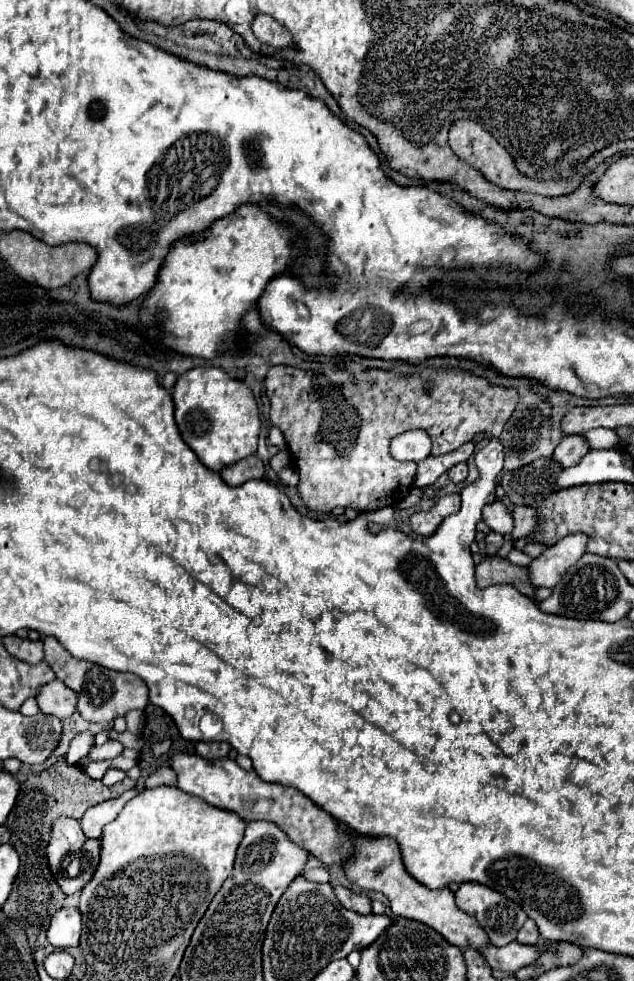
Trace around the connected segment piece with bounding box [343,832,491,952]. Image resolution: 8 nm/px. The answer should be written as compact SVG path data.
M349 832L349 836L351 836L351 842L355 844L355 856L349 858L343 868L345 868L345 874L349 876L349 880L353 884L357 884L359 888L365 888L365 890L383 892L391 902L393 914L405 916L405 918L411 918L411 920L419 920L423 924L429 924L451 946L475 948L477 952L491 946L491 942L487 940L487 932L483 932L483 928L477 924L477 920L467 916L465 912L461 912L457 908L455 896L453 896L451 890L447 890L447 888L429 890L427 886L419 884L405 870L403 862L401 862L399 848L397 848L397 842L393 838L363 838L363 836L357 836L353 832Z

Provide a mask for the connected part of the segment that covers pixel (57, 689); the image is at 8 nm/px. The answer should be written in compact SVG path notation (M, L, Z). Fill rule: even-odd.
M57 678L43 684L43 688L39 688L35 700L43 714L53 714L59 720L69 718L77 710L77 694Z

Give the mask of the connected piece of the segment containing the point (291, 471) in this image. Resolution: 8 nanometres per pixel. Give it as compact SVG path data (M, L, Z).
M287 466L285 470L281 470L279 476L281 476L281 480L283 480L287 486L297 486L297 484L299 484L299 472L297 472L297 468L293 468L293 466Z

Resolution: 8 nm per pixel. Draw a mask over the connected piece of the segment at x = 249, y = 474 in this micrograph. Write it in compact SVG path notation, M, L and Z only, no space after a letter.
M253 454L251 458L247 458L247 460L257 460L255 462L255 466L251 466L249 462L237 462L237 464L233 464L233 466L227 466L227 468L223 468L221 470L221 478L229 484L229 486L241 486L241 484L245 484L247 480L251 480L251 478L263 478L265 476L265 466L263 466L263 462L261 462L261 458L257 456L257 454Z

